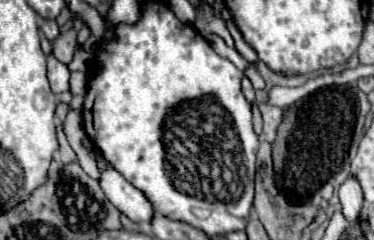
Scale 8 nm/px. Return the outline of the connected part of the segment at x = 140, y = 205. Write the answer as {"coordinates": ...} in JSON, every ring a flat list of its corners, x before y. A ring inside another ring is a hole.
{"coordinates":[[98,156,98,166,104,168,100,186,102,186,104,194,106,194,106,198,122,214,126,214,132,222,150,224,150,220,154,218,154,206,150,204,150,200,146,200,146,196,142,196,142,190,138,190,130,182,126,182,122,174,118,174,114,168,110,168,102,160,102,156]]}

